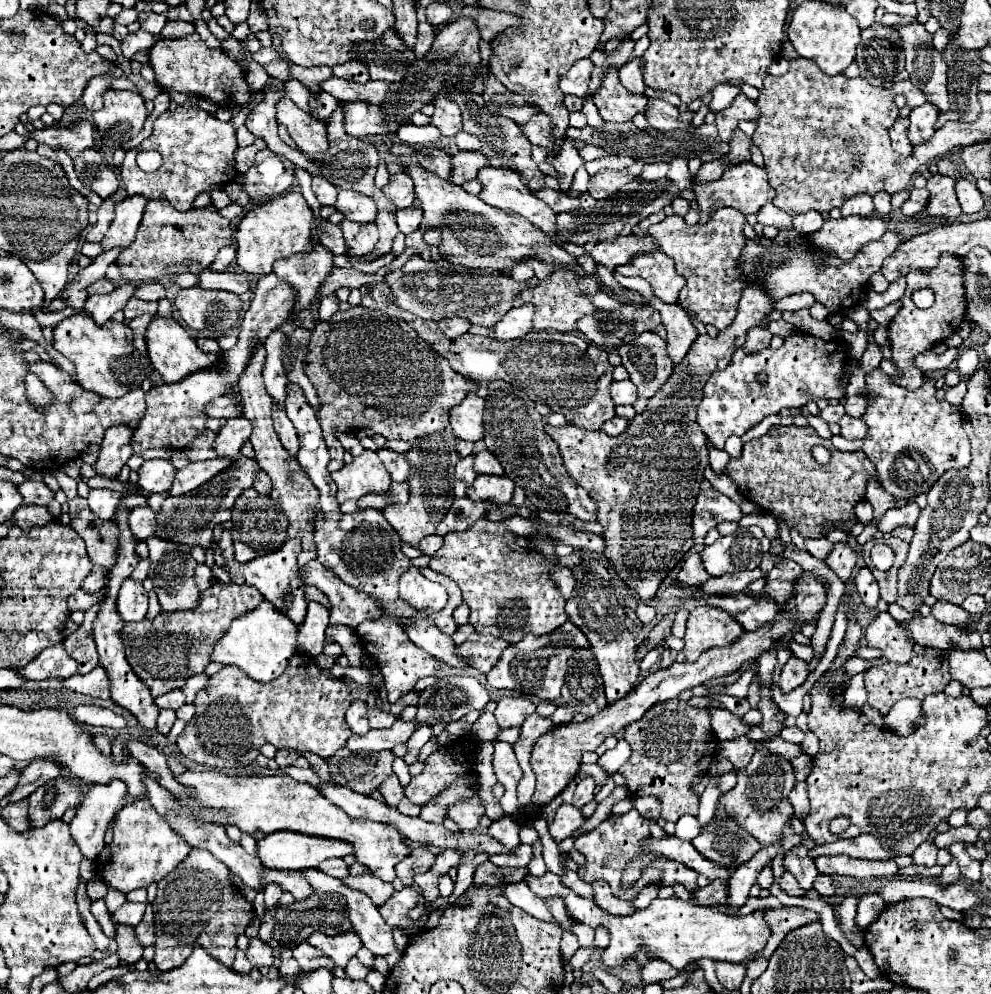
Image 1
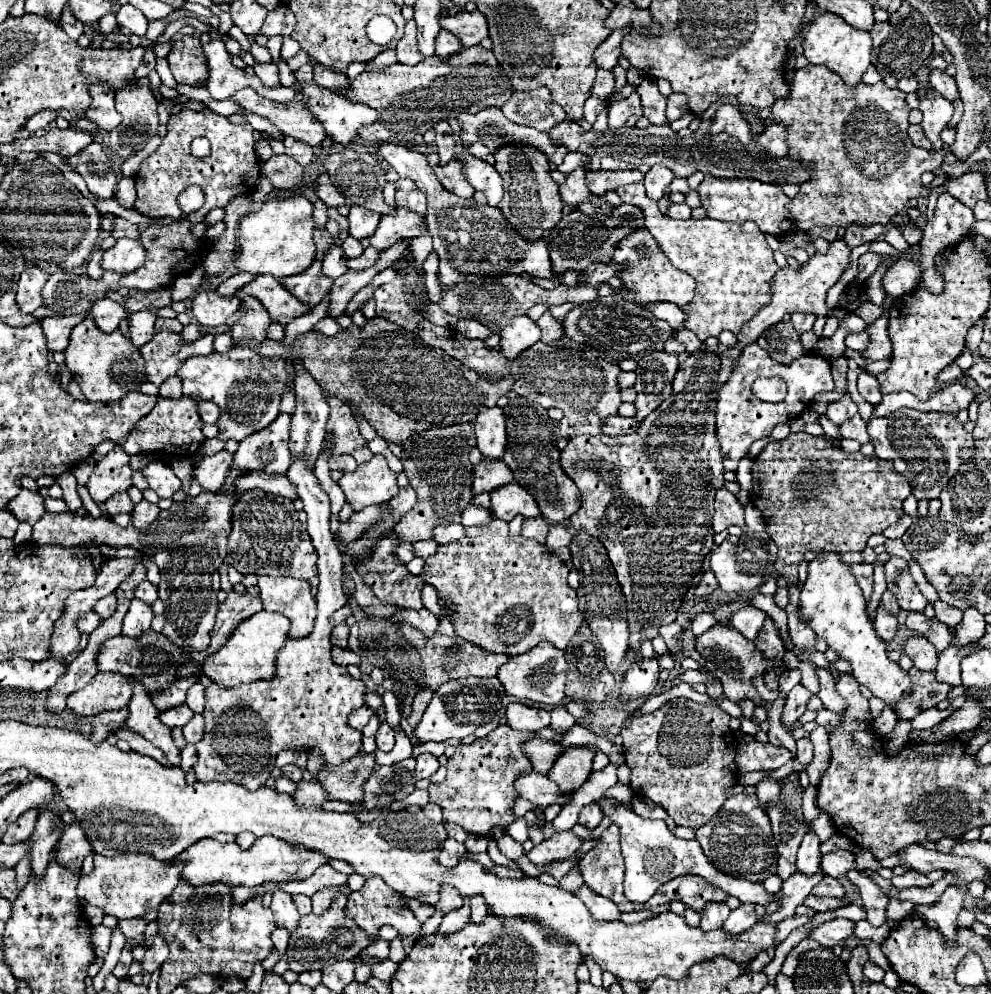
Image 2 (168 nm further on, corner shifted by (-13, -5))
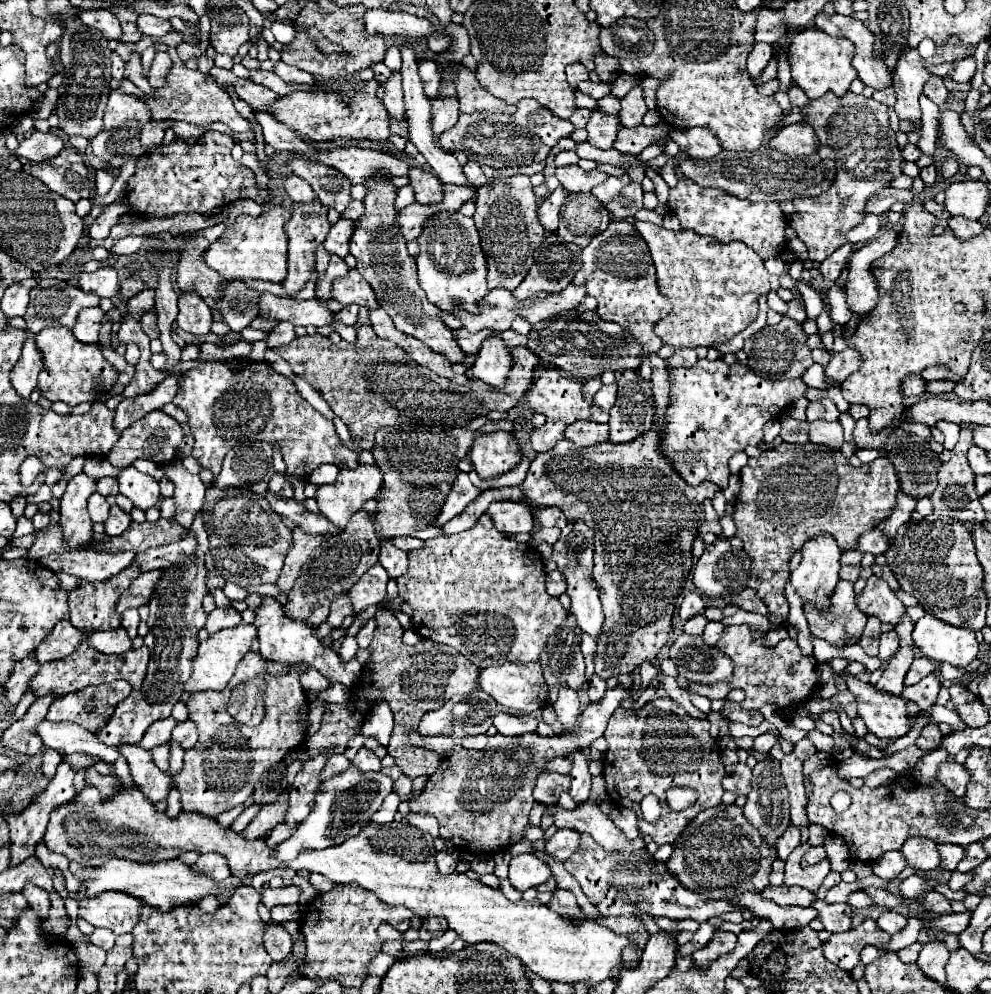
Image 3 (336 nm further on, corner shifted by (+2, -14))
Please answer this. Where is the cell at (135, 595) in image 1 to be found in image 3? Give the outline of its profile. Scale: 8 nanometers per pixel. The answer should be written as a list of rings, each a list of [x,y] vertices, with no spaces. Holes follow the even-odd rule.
[[[117,628],[113,632],[93,632],[87,636],[87,642],[103,654],[123,654],[131,650],[131,638],[125,634],[123,628]]]

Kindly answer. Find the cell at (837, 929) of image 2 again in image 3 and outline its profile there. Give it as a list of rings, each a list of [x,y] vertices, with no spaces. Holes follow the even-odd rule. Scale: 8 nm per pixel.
[[[867,918],[861,926],[851,928],[847,934],[831,934],[831,940],[823,944],[825,958],[839,966],[841,970],[851,972],[861,962],[861,950],[865,946],[885,948],[889,942],[889,934],[877,930],[875,920]]]

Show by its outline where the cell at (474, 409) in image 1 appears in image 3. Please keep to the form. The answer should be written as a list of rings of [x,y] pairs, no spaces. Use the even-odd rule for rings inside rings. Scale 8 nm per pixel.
[[[491,432],[481,434],[473,442],[471,462],[473,470],[483,478],[497,478],[509,470],[513,470],[523,460],[523,452],[519,444],[507,432]]]

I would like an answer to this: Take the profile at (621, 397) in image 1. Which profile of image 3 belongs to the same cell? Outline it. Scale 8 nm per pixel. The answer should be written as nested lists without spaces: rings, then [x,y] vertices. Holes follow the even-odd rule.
[[[615,384],[603,386],[603,388],[595,394],[593,404],[597,404],[597,406],[603,408],[603,410],[611,410],[613,404],[615,404],[615,396],[617,396],[617,386],[615,386]]]

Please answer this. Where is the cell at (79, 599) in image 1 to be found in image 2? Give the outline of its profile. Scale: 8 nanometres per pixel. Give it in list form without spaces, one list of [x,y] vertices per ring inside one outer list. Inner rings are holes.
[[[88,611],[88,613],[84,613],[84,615],[80,617],[80,621],[78,621],[78,629],[80,629],[82,633],[92,633],[100,623],[102,623],[100,615],[94,613],[94,611]]]

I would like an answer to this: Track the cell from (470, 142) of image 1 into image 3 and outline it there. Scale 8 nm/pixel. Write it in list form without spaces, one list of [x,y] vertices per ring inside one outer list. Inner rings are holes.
[[[469,160],[469,162],[465,164],[465,168],[463,168],[463,174],[465,174],[467,182],[471,182],[475,188],[481,188],[481,186],[489,184],[489,178],[483,174],[481,166],[479,166],[477,162],[473,162],[473,160]]]

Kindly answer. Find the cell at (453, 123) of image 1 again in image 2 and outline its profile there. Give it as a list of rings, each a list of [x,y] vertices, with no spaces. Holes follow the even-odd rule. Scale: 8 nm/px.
[[[498,107],[482,109],[476,115],[460,115],[458,123],[460,123],[458,137],[462,143],[476,143],[476,141],[484,141],[488,135],[496,135],[498,139],[502,137],[506,145],[516,141],[524,141],[526,145],[536,145],[548,157],[552,157],[556,151],[556,143],[550,141],[548,133],[540,133],[532,127],[516,125],[514,121],[508,121]]]

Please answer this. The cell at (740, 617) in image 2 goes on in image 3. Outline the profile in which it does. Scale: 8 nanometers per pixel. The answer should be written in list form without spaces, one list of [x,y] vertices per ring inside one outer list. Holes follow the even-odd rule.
[[[709,622],[707,626],[705,626],[705,630],[703,630],[703,634],[701,634],[701,638],[703,638],[703,642],[707,644],[707,646],[715,646],[715,642],[721,638],[721,634],[723,634],[723,624],[721,622]]]

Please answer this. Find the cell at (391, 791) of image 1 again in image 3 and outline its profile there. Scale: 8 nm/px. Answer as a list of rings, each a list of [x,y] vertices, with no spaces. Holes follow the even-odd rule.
[[[351,764],[345,772],[339,772],[329,780],[325,780],[323,784],[319,784],[311,814],[297,826],[291,838],[283,840],[273,850],[273,858],[277,858],[279,862],[291,862],[301,854],[301,850],[323,850],[329,846],[343,844],[347,838],[357,836],[357,832],[361,830],[361,822],[369,820],[379,810],[383,798],[391,792],[393,792],[391,778],[383,776],[381,772],[361,774],[361,770],[357,770]]]

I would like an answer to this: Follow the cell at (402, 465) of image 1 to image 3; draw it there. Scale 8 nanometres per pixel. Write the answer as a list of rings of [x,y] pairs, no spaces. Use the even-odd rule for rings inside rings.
[[[357,512],[351,516],[347,528],[329,538],[325,544],[317,546],[311,554],[309,562],[303,566],[299,578],[295,580],[295,586],[287,594],[287,604],[283,606],[283,612],[291,620],[305,622],[307,626],[321,626],[329,616],[329,606],[335,596],[349,592],[351,586],[359,582],[359,578],[377,564],[379,558],[379,540],[375,536],[375,528],[371,518],[365,512]]]

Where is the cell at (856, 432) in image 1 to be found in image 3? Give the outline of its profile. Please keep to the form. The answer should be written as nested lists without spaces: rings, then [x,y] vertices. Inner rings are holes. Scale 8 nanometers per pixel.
[[[811,422],[809,424],[809,440],[813,444],[825,444],[833,448],[841,448],[843,444],[843,428],[839,422]]]

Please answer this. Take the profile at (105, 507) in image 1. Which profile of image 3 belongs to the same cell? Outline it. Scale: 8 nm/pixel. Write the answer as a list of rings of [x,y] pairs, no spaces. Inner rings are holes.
[[[97,492],[89,496],[89,516],[93,522],[105,522],[105,518],[109,518],[109,504]]]

